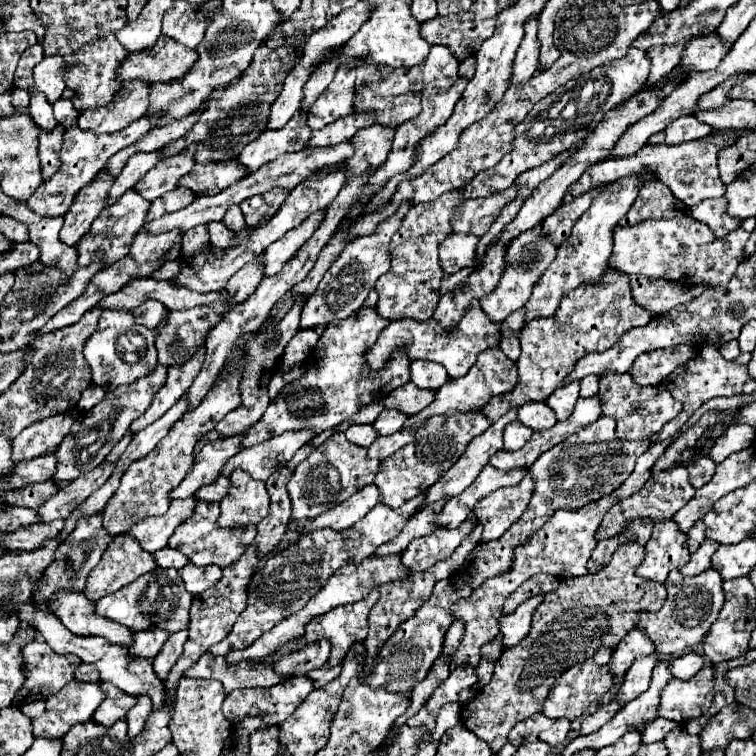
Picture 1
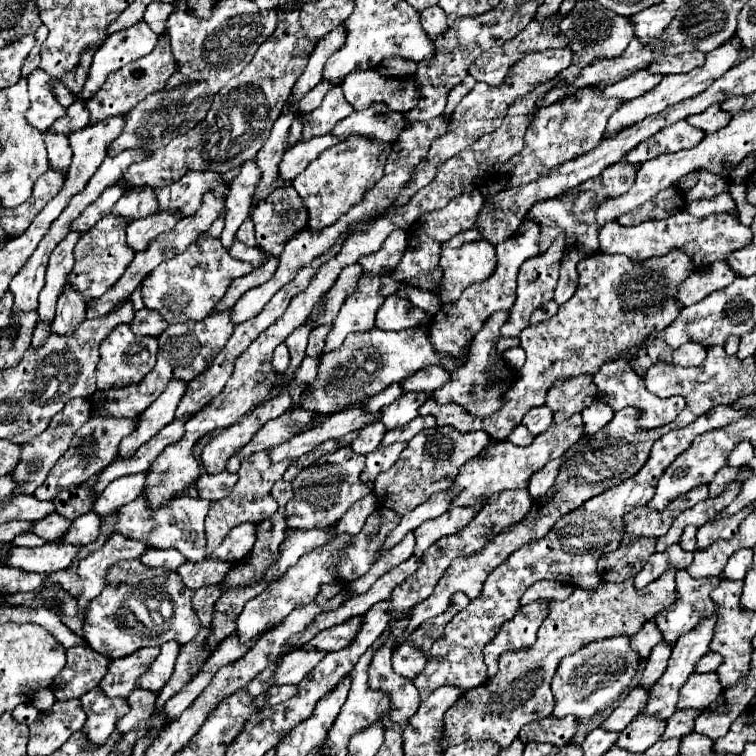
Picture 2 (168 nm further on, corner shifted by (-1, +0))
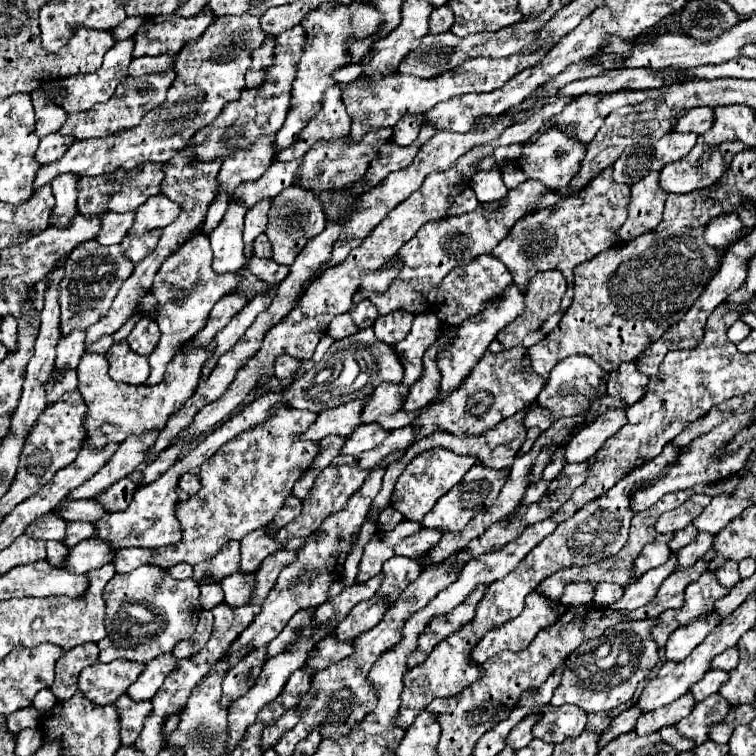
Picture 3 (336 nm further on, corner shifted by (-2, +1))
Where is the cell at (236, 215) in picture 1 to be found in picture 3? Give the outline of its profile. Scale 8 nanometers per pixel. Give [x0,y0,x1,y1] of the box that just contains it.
[254,234,272,258]

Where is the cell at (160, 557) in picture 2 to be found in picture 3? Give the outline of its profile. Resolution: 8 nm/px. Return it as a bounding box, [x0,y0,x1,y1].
[114,548,152,574]

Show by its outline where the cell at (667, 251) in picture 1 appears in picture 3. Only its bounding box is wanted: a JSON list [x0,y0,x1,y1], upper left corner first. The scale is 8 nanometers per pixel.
[704,212,742,248]

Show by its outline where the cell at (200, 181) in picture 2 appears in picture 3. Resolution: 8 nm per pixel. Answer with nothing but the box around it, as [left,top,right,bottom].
[130,194,180,236]

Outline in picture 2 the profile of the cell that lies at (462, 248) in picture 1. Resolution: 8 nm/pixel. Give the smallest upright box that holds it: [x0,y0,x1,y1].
[441,239,497,303]

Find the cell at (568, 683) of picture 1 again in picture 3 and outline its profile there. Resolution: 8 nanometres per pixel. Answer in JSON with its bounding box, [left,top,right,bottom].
[552,618,660,712]

